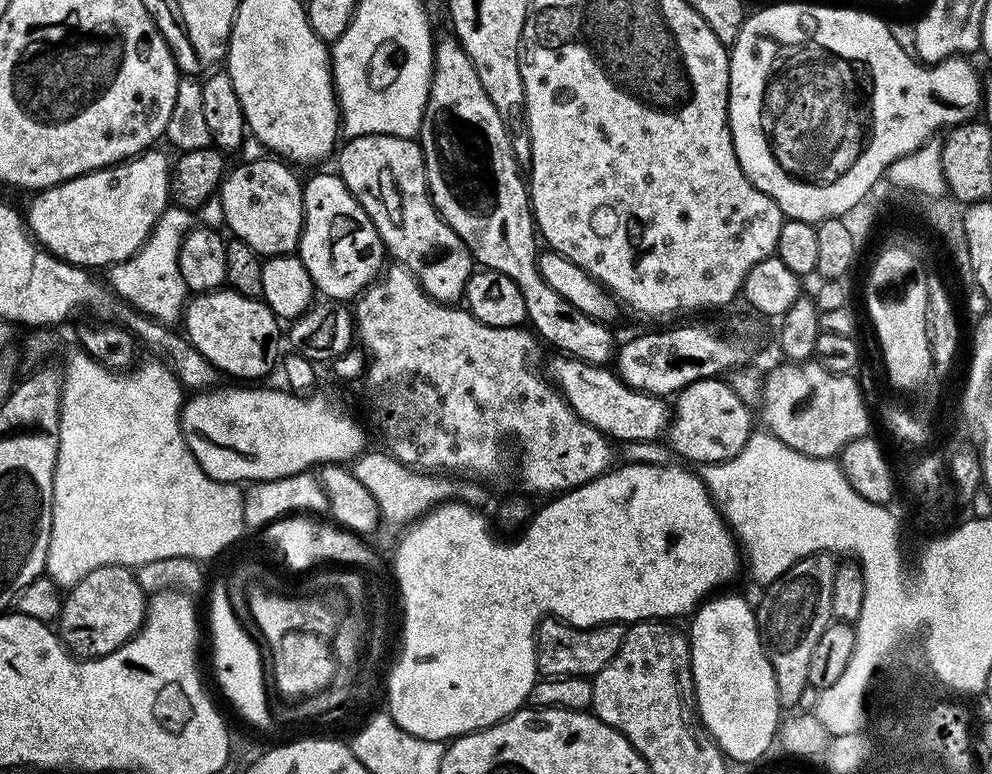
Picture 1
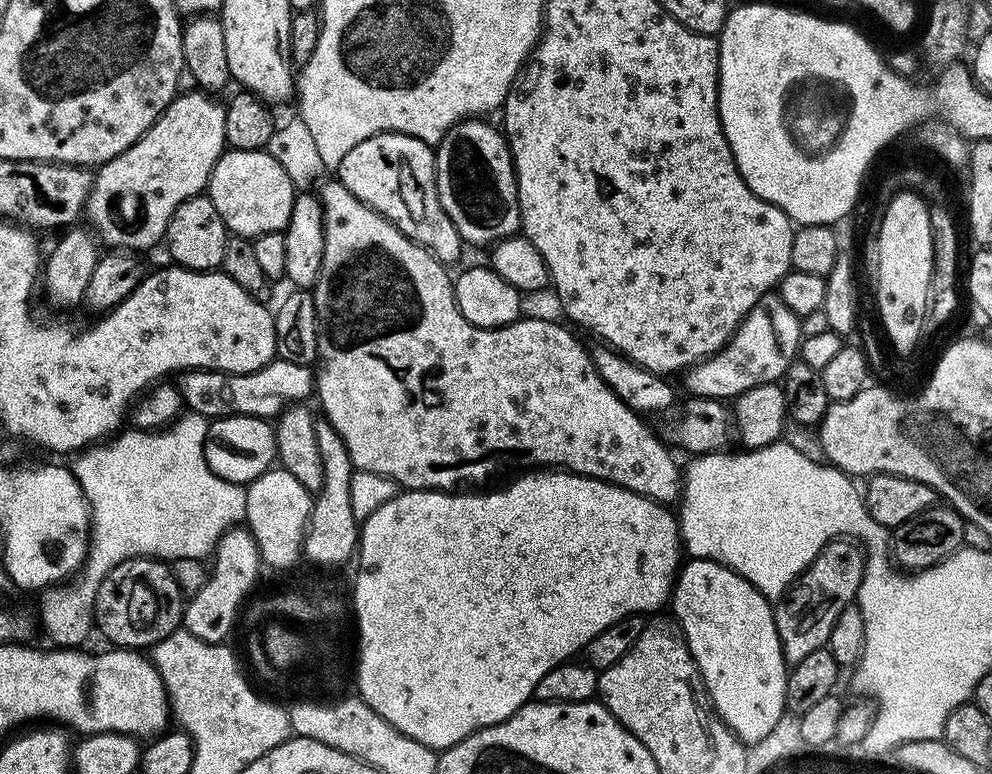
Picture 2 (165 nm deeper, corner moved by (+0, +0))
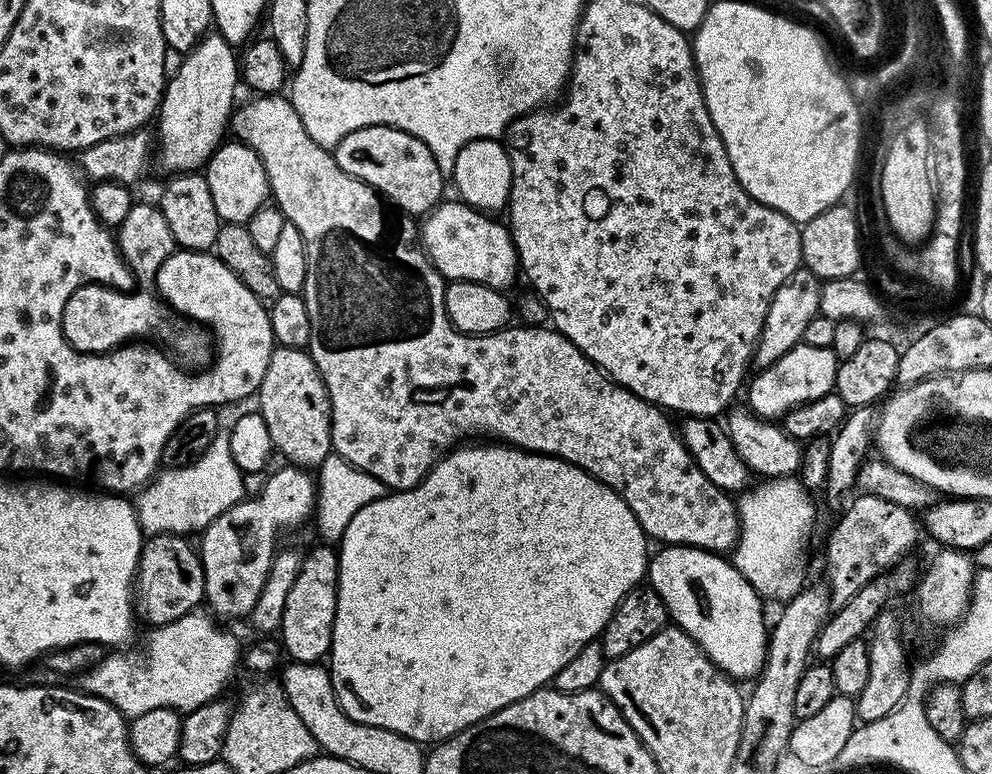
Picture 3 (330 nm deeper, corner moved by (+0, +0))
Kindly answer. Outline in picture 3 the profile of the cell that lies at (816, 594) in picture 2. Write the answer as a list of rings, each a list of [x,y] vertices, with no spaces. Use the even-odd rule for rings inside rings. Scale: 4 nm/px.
[[[863,494],[857,495],[857,500],[849,506],[848,510],[841,516],[840,521],[832,528],[832,534],[828,538],[828,549],[824,552],[824,568],[828,571],[828,581],[826,587],[828,589],[828,599],[833,609],[846,606],[846,602],[850,598],[854,598],[854,594],[858,594],[858,590],[862,590],[862,586],[870,583],[875,576],[880,576],[883,572],[888,571],[893,565],[899,564],[901,560],[909,555],[908,552],[916,544],[916,539],[922,536],[922,524],[918,519],[917,513],[911,508],[903,508],[902,506],[894,506],[894,502],[886,502],[886,498],[878,498],[877,496],[866,496]]]

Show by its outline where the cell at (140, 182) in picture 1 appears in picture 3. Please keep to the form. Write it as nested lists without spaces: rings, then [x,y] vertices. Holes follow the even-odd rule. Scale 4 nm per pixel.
[[[209,34],[200,40],[192,47],[191,52],[187,53],[182,62],[182,66],[179,67],[179,73],[173,78],[169,79],[164,85],[164,98],[160,102],[158,109],[158,121],[160,120],[160,136],[158,132],[158,164],[168,171],[168,174],[179,174],[181,172],[194,172],[203,169],[207,165],[208,159],[212,157],[213,152],[220,147],[222,141],[225,139],[224,127],[229,127],[230,121],[234,116],[234,105],[237,103],[236,100],[236,84],[238,88],[238,81],[241,79],[242,73],[238,67],[238,52],[233,45],[226,42],[226,38],[222,38],[219,34]]]

